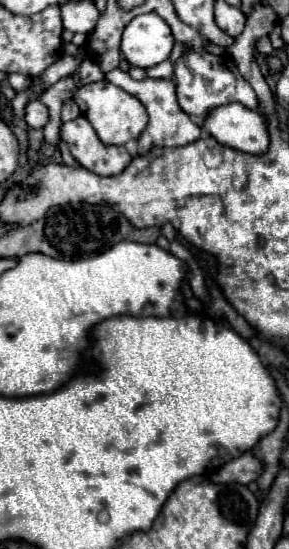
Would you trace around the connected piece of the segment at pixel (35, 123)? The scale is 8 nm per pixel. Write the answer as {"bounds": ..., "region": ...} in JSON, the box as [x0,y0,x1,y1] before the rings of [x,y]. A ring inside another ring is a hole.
{"bounds":[25,99,49,129],"region":[[[39,99],[29,101],[29,105],[25,107],[25,121],[27,121],[27,125],[33,127],[33,129],[43,129],[47,119],[49,119],[47,107]]]}

